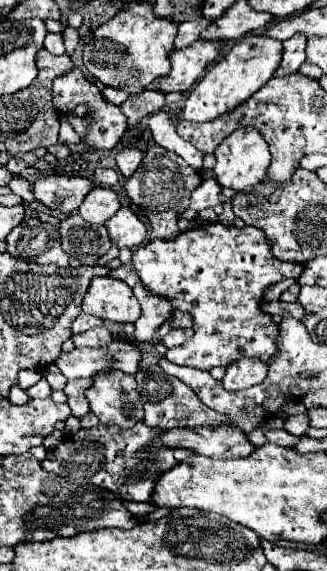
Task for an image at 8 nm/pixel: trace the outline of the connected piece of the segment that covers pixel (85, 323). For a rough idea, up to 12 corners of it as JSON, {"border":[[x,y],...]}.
{"border":[[87,313],[71,323],[73,333],[85,333],[103,321]]}

